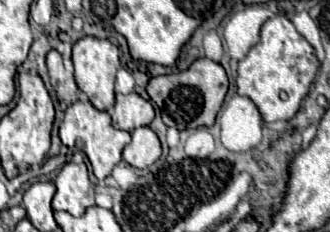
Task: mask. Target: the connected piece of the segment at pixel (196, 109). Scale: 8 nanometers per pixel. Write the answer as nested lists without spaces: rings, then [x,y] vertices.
[[[199,58],[185,72],[151,78],[147,86],[147,94],[163,112],[167,112],[177,122],[179,130],[185,130],[185,128],[213,126],[215,116],[223,106],[227,88],[229,88],[229,82],[223,66],[209,58]]]

